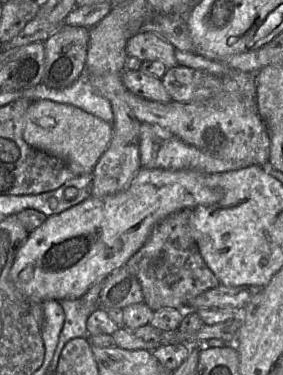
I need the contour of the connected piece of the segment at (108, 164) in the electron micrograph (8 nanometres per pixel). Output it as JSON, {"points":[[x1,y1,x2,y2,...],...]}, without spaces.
{"points":[[112,99,110,103,114,115,113,136,93,169,90,197,99,198,126,190,141,168,139,150,141,122,123,100]]}

